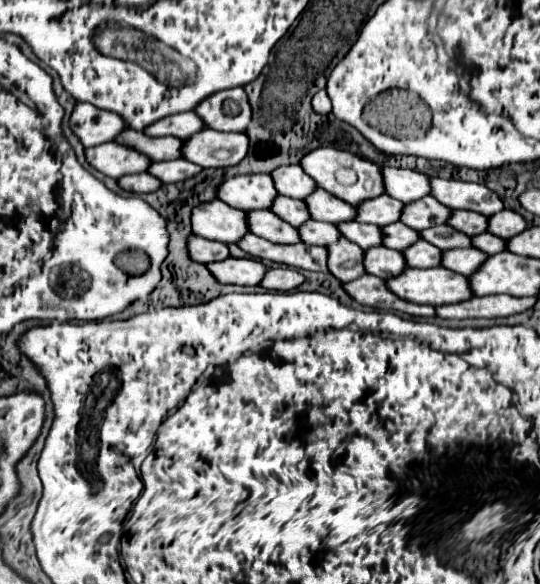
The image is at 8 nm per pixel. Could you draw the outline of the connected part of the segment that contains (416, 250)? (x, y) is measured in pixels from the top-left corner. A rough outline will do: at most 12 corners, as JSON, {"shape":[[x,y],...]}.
{"shape":[[428,241],[404,249],[406,267],[438,267],[442,251]]}

